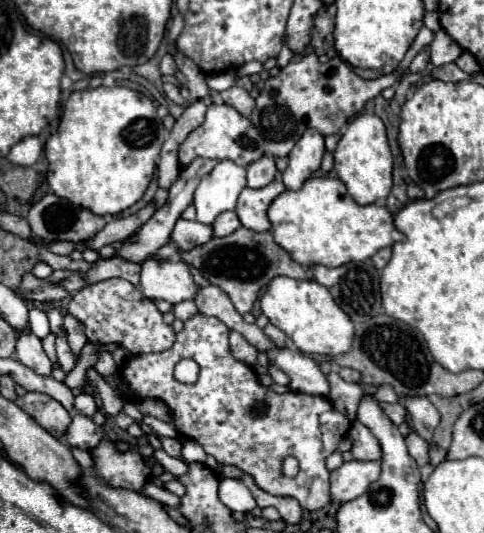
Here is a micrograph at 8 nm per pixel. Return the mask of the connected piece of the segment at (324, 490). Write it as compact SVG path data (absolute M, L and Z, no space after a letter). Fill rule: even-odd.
M201 313L193 315L185 321L183 329L177 333L177 339L169 351L153 353L153 355L135 355L125 363L121 369L121 377L127 383L131 395L135 393L135 399L159 399L169 405L173 411L173 421L179 433L185 437L197 441L207 455L213 455L217 463L239 467L243 473L251 475L257 487L263 491L275 495L275 497L295 497L303 509L317 511L323 509L329 499L329 469L325 467L325 459L337 449L339 441L345 437L345 433L351 427L351 421L339 413L329 399L305 395L297 391L289 391L283 394L275 393L273 389L267 389L259 383L255 371L233 357L229 349L229 329L215 317L205 317ZM191 357L201 367L199 379L193 385L179 383L173 377L173 367L185 359ZM293 455L299 461L299 475L297 477L285 477L281 473L281 459Z

